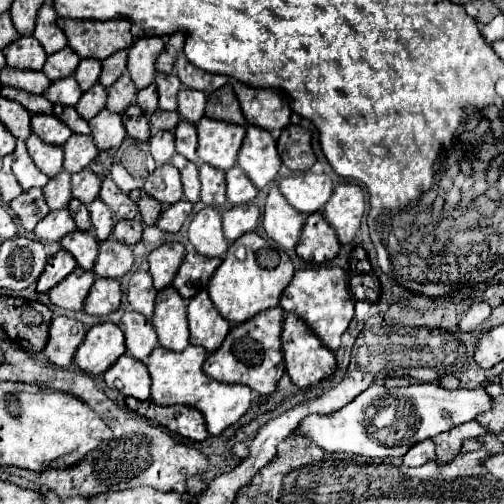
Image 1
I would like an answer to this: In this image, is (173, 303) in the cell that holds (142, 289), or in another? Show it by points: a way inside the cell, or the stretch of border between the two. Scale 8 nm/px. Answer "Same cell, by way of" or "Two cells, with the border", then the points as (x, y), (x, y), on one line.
Two cells, with the border (151, 320), (155, 311), (155, 300), (157, 297), (157, 291)

